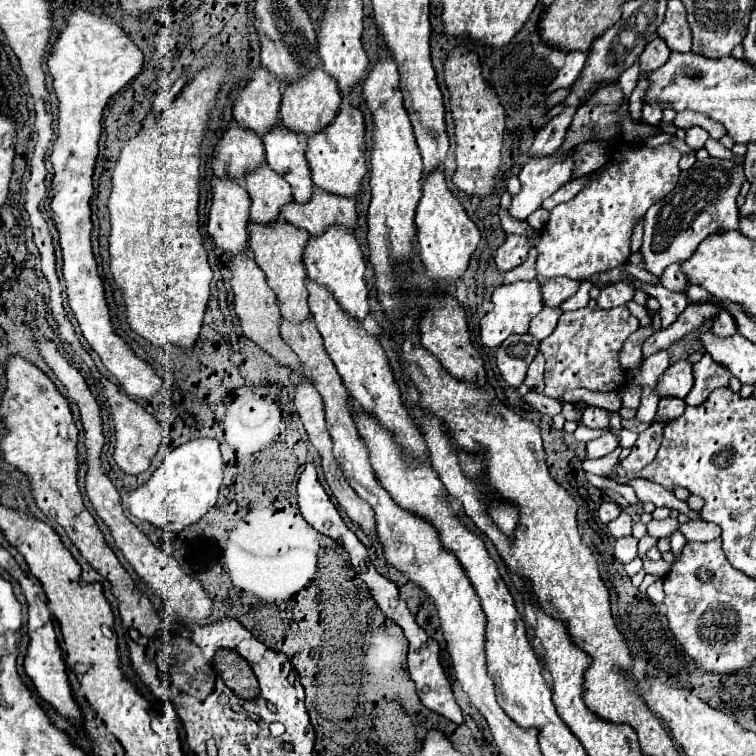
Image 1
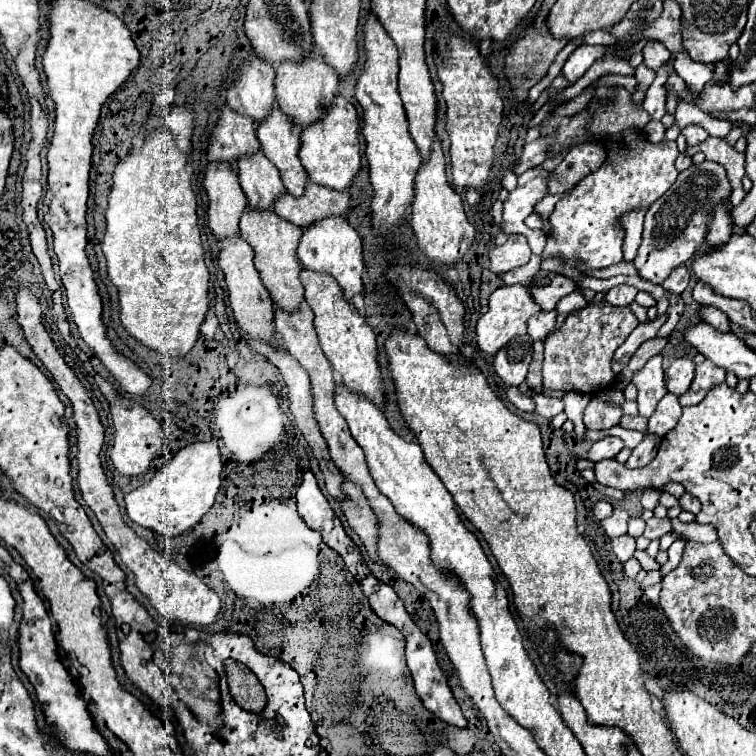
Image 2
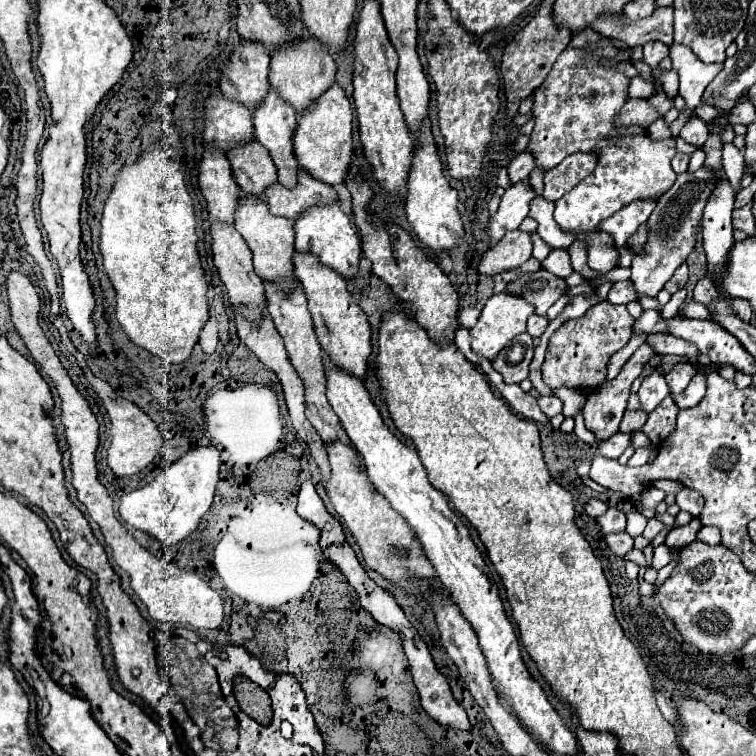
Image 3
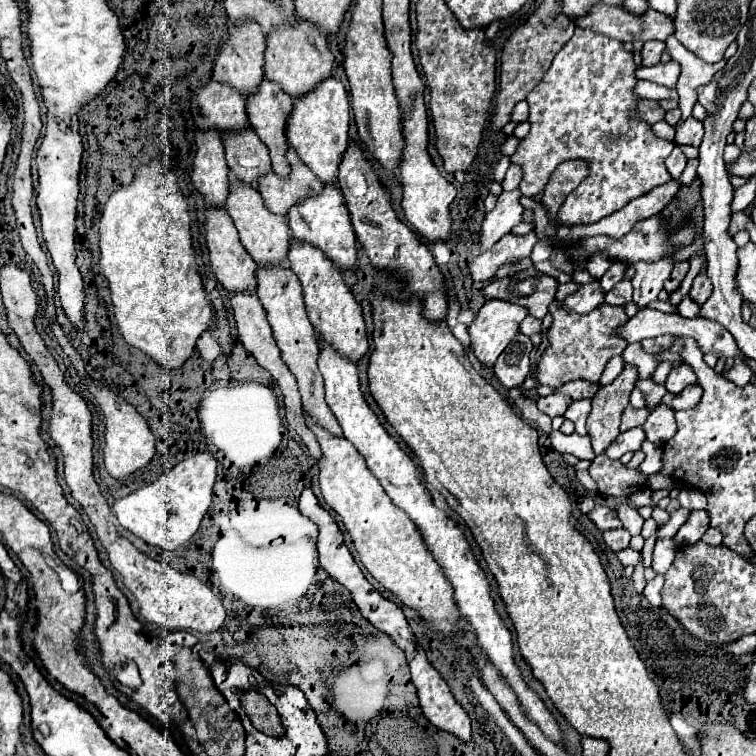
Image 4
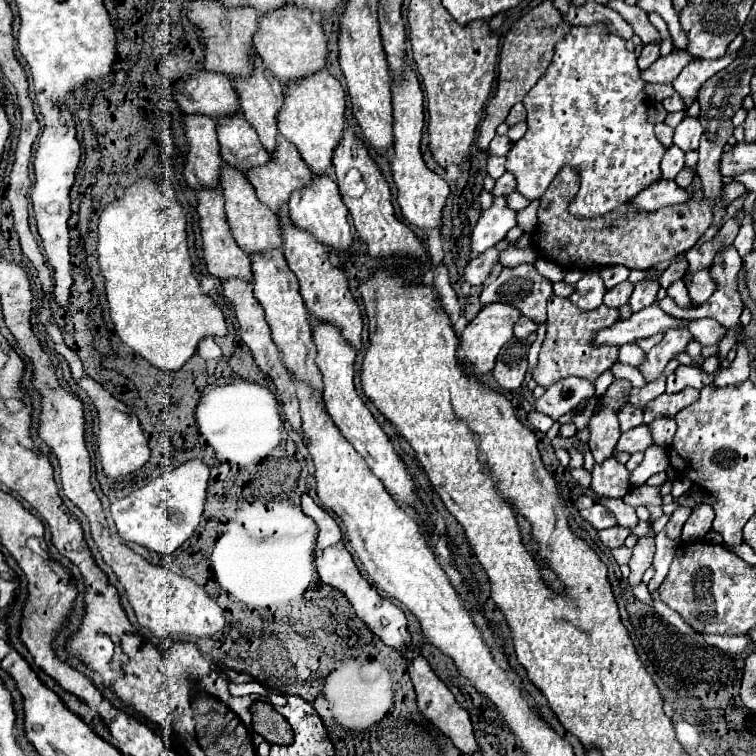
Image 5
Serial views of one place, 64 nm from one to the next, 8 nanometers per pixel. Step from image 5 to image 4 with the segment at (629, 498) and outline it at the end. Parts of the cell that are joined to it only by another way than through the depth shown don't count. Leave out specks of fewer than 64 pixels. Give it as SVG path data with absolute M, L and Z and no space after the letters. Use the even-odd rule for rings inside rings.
M650 488L636 490L636 492L630 496L630 504L636 506L636 508L640 508L640 506L650 506L650 494L652 494Z

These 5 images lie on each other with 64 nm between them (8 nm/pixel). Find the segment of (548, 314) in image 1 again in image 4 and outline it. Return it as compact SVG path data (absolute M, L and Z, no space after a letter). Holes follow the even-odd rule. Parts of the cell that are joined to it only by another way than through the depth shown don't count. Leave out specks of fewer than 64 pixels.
M526 316L520 324L520 332L524 332L526 336L532 336L532 334L540 334L542 332L542 320L534 318L534 316Z

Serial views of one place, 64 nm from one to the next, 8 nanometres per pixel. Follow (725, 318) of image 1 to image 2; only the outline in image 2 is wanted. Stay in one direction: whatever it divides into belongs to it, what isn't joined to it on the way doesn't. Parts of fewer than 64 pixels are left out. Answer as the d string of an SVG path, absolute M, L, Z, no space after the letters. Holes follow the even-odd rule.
M704 306L704 308L700 310L700 316L702 316L710 326L714 326L716 330L720 330L720 332L730 332L730 318L728 318L724 312L720 312L718 308Z

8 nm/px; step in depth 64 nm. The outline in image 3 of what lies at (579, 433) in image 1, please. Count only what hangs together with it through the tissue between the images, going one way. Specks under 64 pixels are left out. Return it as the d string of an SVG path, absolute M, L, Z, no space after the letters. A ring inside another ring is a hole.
M558 388L558 390L554 390L554 394L562 400L562 414L564 414L566 418L574 418L574 416L578 414L578 410L583 408L586 402L586 394L580 394L580 392L570 390L570 388Z

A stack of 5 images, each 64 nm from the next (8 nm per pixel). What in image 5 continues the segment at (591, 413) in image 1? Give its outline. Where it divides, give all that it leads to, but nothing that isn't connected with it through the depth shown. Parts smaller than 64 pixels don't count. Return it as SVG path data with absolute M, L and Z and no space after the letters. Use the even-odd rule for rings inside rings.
M624 378L614 380L608 390L598 398L598 412L590 418L590 450L594 460L606 460L612 456L612 448L620 438L620 424L618 424L618 410L628 402L632 384Z

